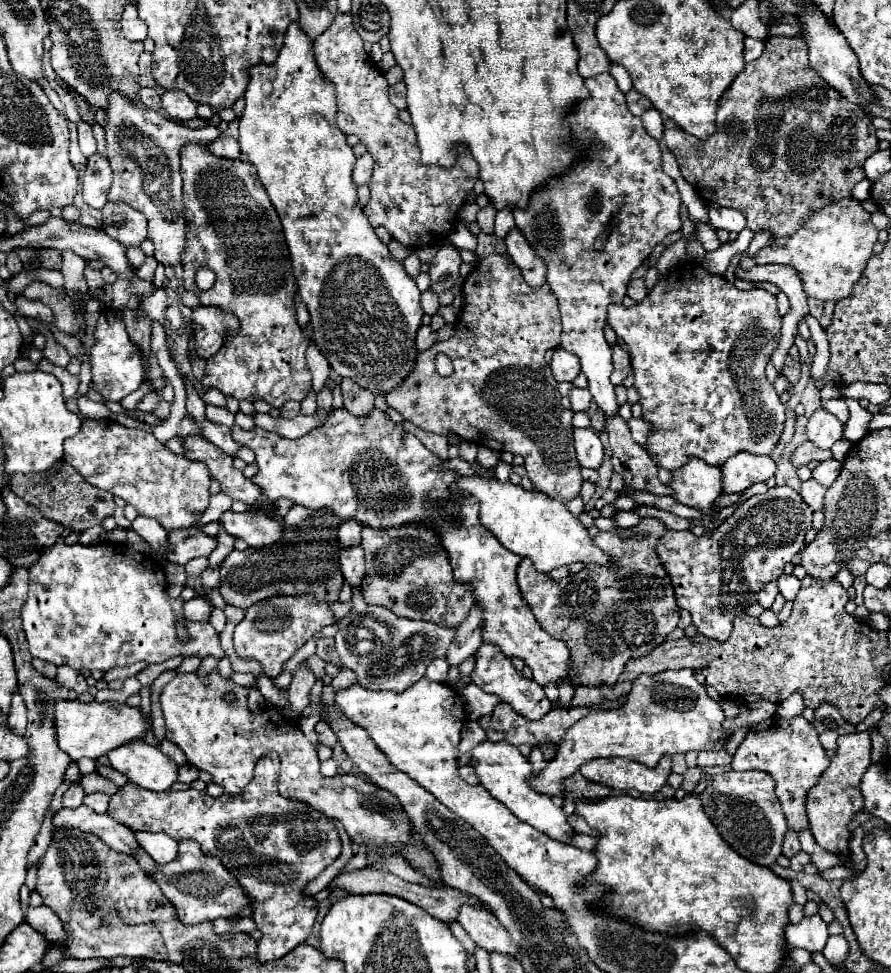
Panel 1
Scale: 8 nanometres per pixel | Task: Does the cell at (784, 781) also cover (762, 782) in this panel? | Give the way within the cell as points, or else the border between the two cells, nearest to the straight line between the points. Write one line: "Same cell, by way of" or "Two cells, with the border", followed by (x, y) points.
Two cells, with the border (733, 770), (743, 772), (763, 771), (773, 777), (775, 781), (775, 794), (781, 803), (789, 830)

